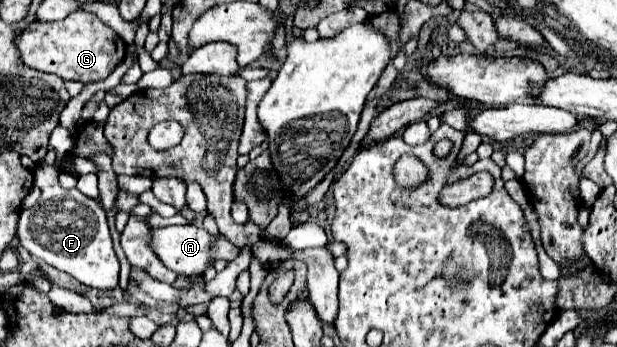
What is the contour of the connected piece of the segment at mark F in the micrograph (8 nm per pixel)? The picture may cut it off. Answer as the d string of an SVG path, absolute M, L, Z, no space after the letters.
M35 165L33 177L41 181L37 183L41 189L41 197L35 207L25 209L19 215L17 237L21 247L25 247L33 257L49 263L51 267L69 273L87 287L99 291L115 289L119 283L119 263L113 251L113 241L103 207L77 189L63 189L57 181L59 169L55 169L53 165L41 169L37 169Z

